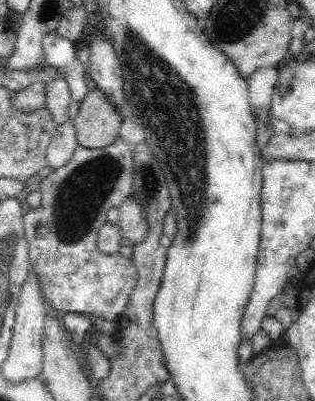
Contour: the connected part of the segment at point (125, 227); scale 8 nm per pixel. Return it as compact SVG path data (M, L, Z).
M133 195L119 207L121 219L119 219L119 231L121 231L121 239L127 239L135 245L141 245L143 239L147 239L147 221L143 217L143 209L141 205L137 205L137 201L133 199Z

